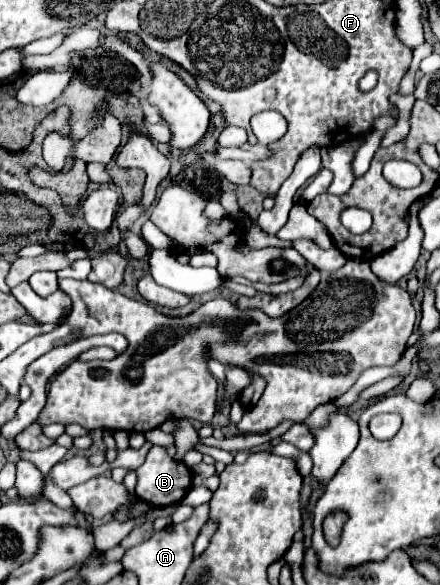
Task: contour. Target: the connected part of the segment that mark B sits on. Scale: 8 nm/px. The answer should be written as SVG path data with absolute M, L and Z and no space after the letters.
M155 445L147 461L135 471L137 495L153 507L177 505L189 491L193 475L183 461L169 457L165 447Z

